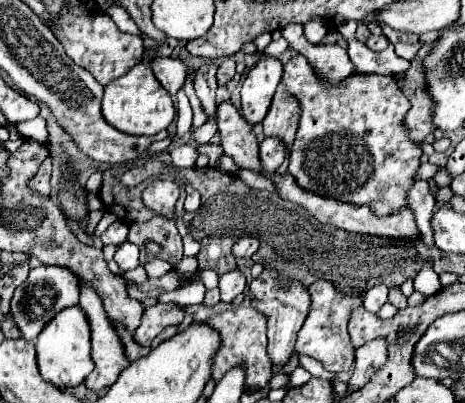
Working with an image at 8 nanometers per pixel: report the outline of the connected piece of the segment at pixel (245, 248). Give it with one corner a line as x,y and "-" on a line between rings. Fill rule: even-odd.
244,236
244,238
240,238
240,240
234,244
232,254
234,254
236,258
252,258
252,256
256,254
258,246
260,246
260,244
258,244
256,238
252,238
252,236

